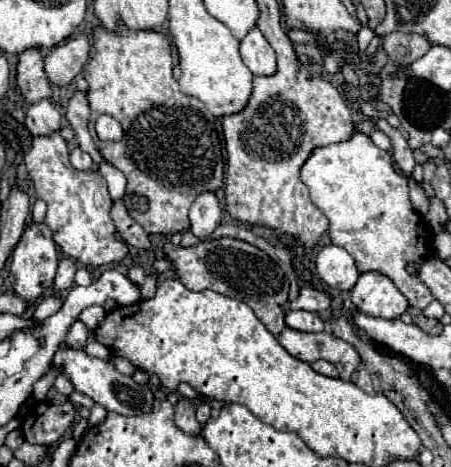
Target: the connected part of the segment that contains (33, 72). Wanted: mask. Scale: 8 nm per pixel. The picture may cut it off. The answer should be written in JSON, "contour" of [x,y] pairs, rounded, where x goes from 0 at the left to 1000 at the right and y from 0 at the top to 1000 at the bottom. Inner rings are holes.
{"contour":[[[62,103],[40,120],[40,188],[62,223],[75,223],[93,210],[106,210],[115,201],[111,176],[98,158],[93,141],[93,116],[84,103]]]}

